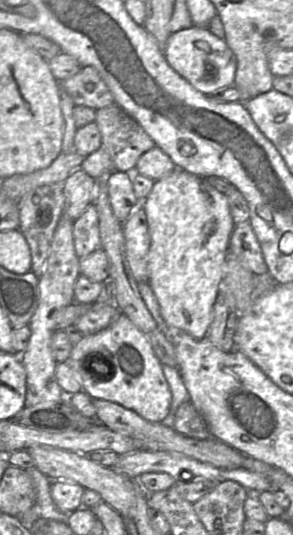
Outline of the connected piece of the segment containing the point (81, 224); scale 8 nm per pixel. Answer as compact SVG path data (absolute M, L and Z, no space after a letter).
M94 203L88 205L73 223L74 248L79 258L101 249L99 218Z

